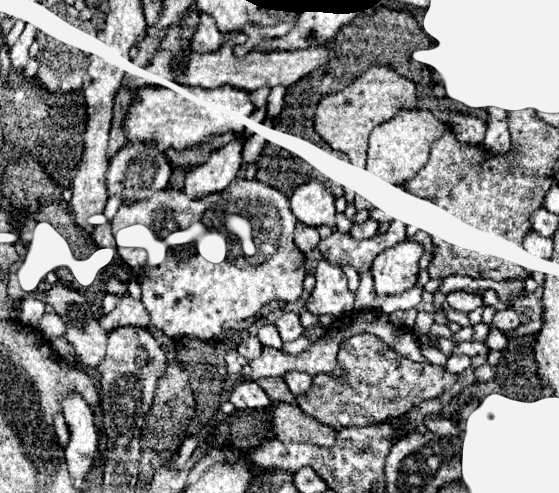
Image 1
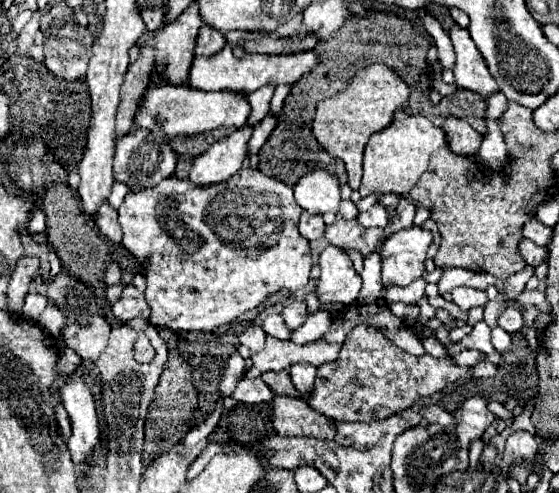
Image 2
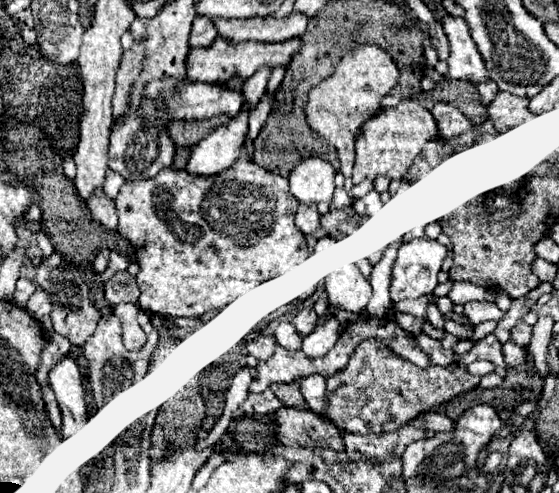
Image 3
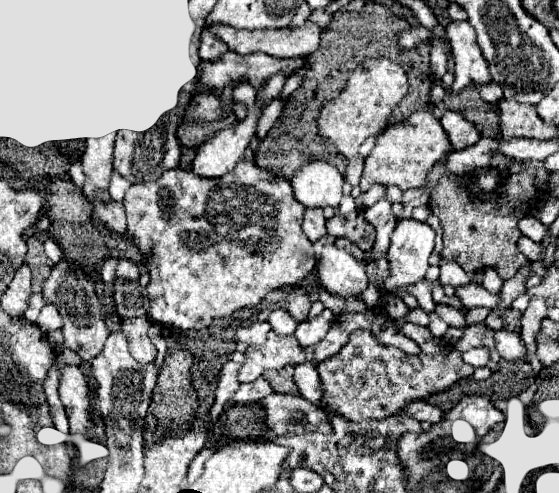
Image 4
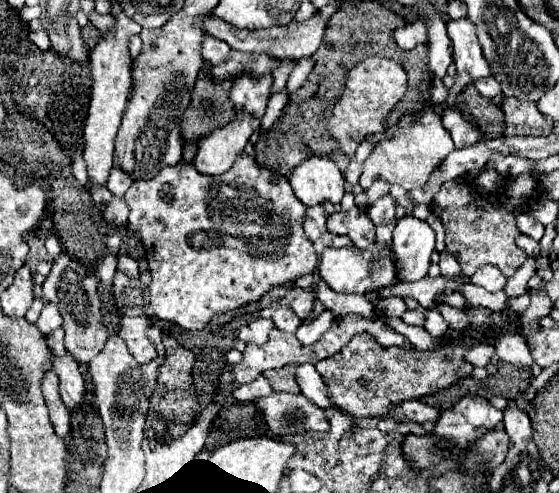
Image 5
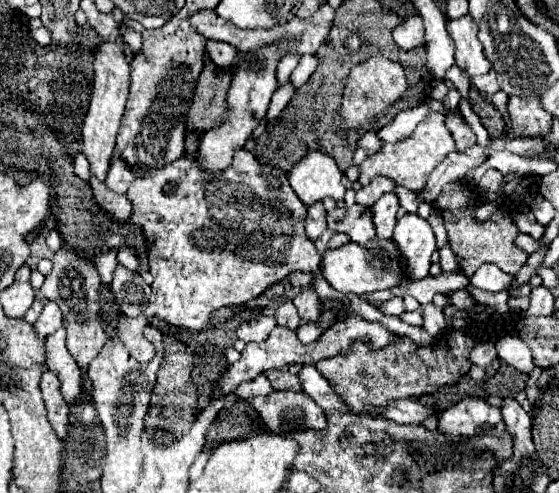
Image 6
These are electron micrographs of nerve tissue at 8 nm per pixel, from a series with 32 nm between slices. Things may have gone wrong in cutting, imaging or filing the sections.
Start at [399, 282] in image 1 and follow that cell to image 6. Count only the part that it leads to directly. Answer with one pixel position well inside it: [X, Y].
[414, 236]

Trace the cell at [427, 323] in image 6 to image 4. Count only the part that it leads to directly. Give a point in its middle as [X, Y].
[438, 327]

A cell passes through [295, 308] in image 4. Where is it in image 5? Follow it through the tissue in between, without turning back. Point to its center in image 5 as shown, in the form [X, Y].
[303, 304]

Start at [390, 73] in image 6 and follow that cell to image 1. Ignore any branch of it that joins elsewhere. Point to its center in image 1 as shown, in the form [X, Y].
[344, 119]

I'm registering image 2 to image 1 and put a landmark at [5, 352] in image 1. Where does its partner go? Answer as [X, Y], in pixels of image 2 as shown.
[8, 346]

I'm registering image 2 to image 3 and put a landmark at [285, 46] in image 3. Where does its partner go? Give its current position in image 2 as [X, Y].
[296, 61]

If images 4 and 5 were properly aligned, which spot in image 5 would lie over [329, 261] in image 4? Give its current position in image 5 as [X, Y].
[329, 261]

